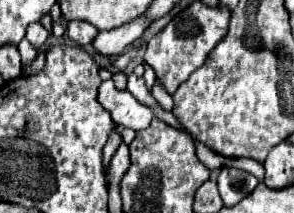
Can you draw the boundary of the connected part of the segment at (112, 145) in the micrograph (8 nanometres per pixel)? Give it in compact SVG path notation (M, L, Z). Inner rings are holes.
M115 128L115 130L111 132L111 136L109 136L105 148L103 148L103 166L105 166L105 168L109 168L109 164L111 164L111 156L117 152L119 144L121 144L121 136L119 136L119 132L117 132L117 128Z

